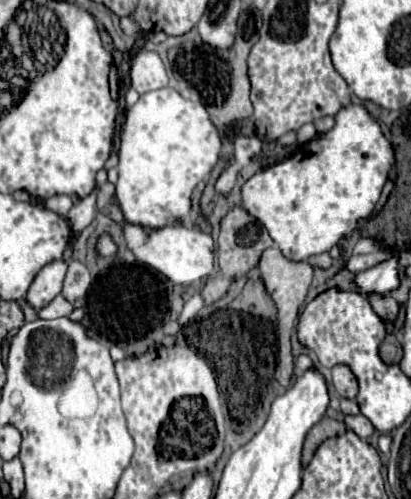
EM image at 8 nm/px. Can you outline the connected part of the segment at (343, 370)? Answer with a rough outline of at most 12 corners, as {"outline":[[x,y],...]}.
{"outline":[[335,365],[331,383],[341,397],[355,399],[359,383],[347,365]]}

